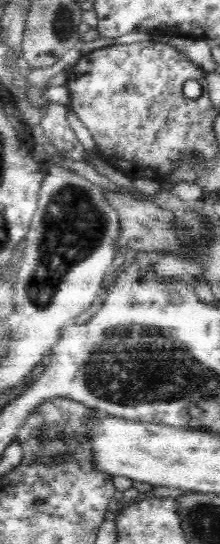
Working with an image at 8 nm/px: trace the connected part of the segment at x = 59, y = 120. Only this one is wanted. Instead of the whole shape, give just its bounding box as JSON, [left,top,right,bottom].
[39,102,88,162]

